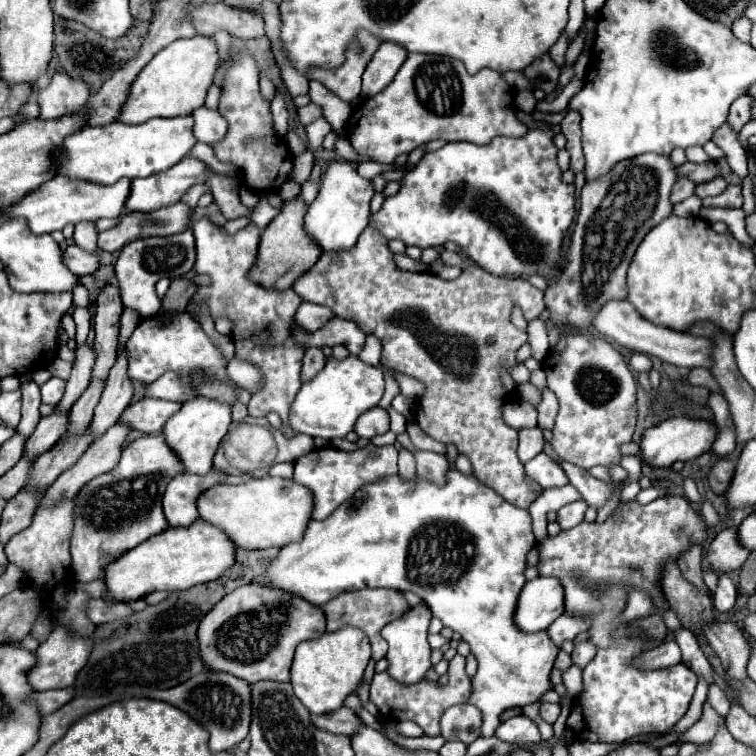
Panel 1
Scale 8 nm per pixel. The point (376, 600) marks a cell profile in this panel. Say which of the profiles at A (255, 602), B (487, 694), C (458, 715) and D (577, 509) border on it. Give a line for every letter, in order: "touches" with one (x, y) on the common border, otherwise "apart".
A: touches (324, 618)
B: touches (362, 588)
C: apart
D: apart

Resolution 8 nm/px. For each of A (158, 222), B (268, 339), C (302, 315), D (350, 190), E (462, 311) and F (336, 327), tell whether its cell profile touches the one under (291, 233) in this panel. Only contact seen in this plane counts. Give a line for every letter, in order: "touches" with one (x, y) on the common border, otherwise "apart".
A: apart
B: touches (251, 267)
C: apart
D: touches (308, 234)
E: touches (307, 271)
F: apart

